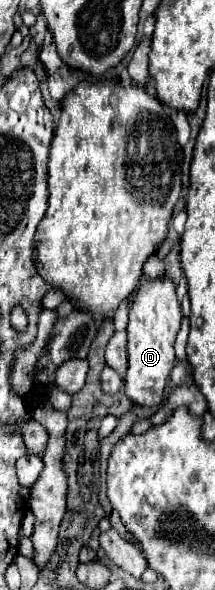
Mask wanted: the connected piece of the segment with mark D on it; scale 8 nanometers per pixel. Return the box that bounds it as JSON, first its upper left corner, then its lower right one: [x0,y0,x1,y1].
[124,277,182,407]

